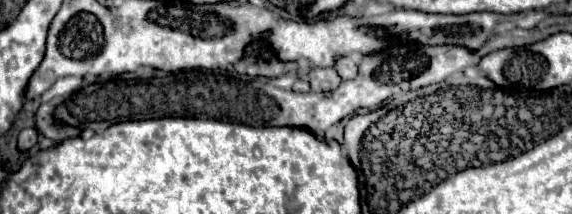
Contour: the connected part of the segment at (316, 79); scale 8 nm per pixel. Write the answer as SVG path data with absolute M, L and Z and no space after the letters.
M311 68L309 70L309 84L313 92L331 92L341 84L339 74L335 68Z

